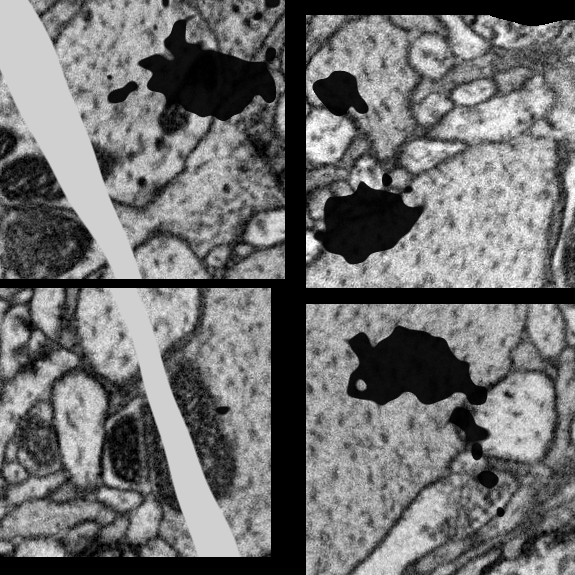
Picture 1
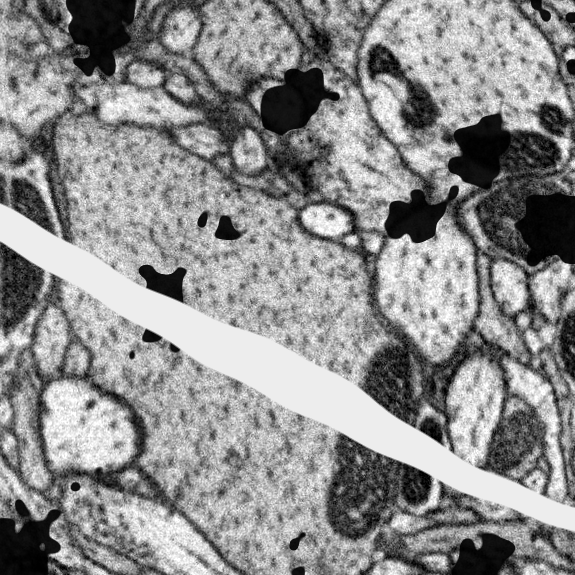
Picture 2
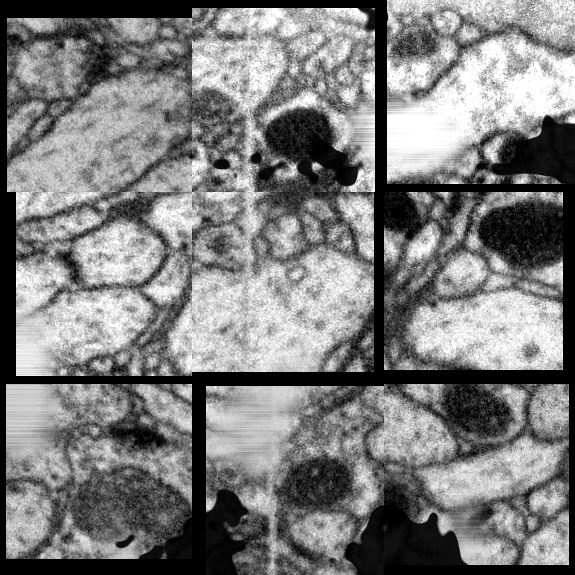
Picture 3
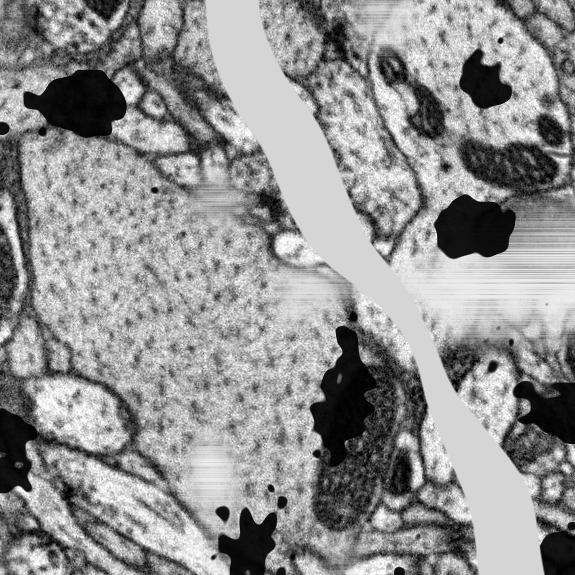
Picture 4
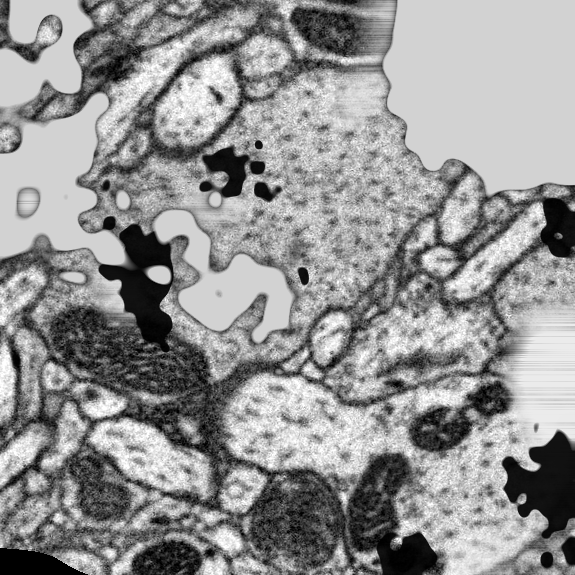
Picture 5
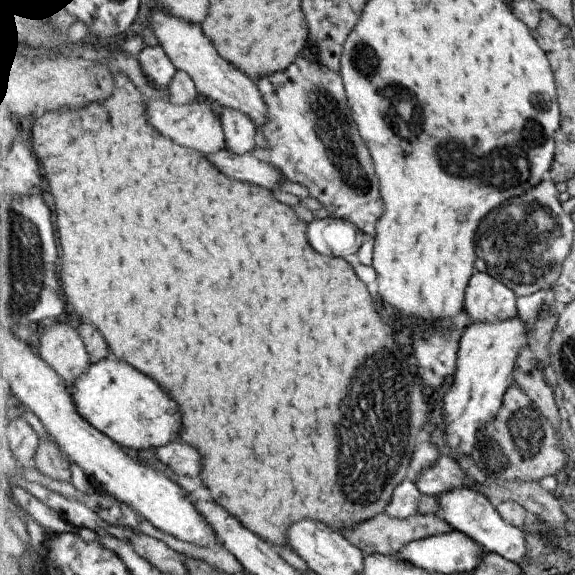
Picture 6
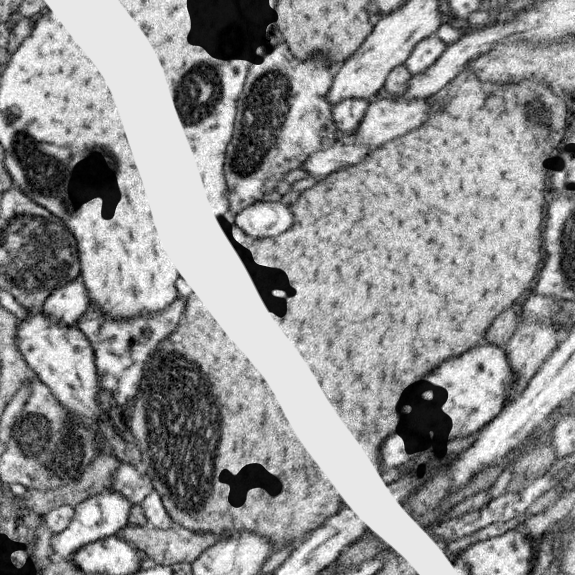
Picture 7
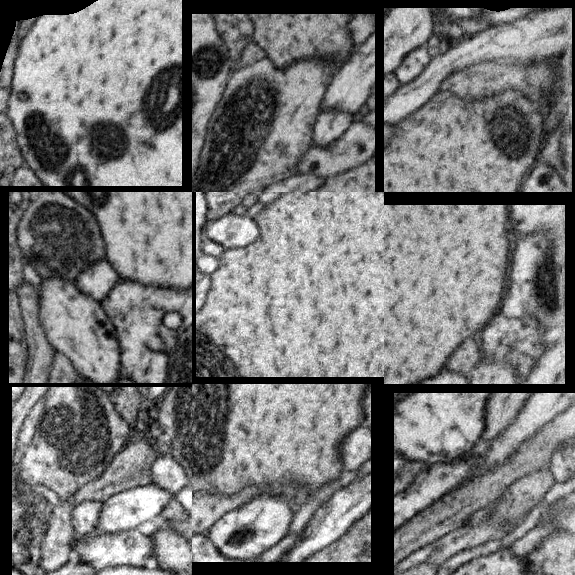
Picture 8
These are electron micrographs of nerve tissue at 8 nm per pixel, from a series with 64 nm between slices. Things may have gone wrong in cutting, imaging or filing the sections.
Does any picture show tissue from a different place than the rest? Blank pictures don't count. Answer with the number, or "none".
3

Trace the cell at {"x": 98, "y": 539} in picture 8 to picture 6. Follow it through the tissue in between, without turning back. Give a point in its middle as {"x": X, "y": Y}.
{"x": 453, "y": 553}

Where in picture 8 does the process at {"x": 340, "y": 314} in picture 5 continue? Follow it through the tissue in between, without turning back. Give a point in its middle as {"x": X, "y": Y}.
{"x": 233, "y": 231}

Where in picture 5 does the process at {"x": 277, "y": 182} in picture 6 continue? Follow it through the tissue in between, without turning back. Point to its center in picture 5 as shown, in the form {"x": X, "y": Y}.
{"x": 425, "y": 235}

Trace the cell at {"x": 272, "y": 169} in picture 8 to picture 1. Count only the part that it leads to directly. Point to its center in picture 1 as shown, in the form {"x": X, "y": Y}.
{"x": 229, "y": 178}

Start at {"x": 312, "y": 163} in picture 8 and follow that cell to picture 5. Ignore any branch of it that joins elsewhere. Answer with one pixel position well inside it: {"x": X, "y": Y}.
{"x": 459, "y": 216}

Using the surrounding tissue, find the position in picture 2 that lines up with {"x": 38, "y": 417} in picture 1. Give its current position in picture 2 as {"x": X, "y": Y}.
{"x": 515, "y": 417}

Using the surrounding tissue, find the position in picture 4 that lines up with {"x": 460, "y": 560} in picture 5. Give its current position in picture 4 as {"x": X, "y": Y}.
{"x": 535, "y": 75}

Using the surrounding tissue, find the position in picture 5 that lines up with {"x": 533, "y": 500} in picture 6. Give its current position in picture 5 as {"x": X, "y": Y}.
{"x": 41, "y": 501}

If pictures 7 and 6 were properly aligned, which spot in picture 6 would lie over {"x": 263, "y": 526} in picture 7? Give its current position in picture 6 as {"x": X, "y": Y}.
{"x": 285, "y": 510}

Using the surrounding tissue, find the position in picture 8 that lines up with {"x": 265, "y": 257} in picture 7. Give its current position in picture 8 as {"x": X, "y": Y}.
{"x": 241, "y": 267}

